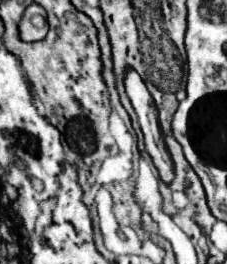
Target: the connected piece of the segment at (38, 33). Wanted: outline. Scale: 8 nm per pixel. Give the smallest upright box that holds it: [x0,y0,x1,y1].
[19,28,47,42]

